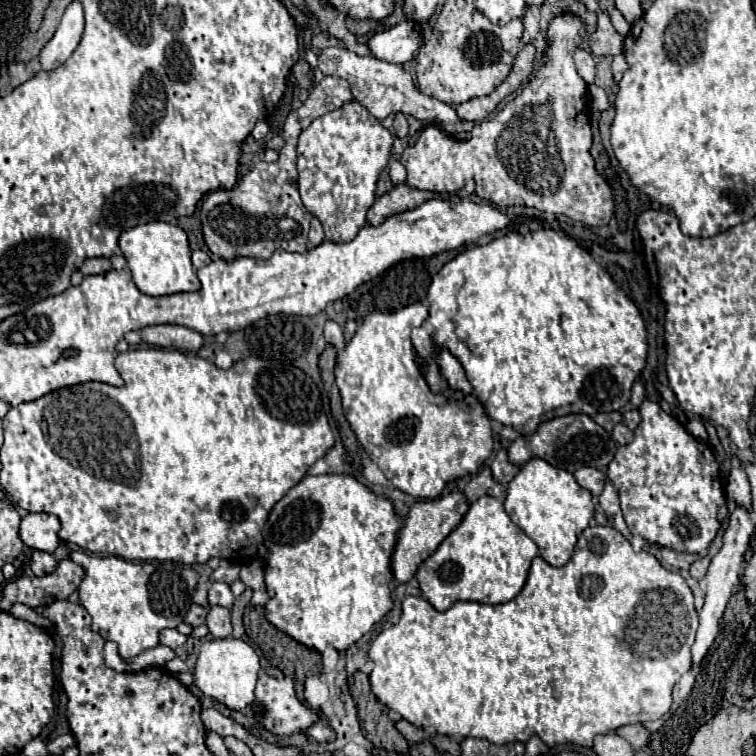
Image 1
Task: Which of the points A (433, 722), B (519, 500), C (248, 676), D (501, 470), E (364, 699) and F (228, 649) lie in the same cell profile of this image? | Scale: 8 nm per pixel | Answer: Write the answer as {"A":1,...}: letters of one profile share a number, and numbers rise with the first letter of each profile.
{"A":1,"B":2,"C":3,"D":4,"E":5,"F":3}

